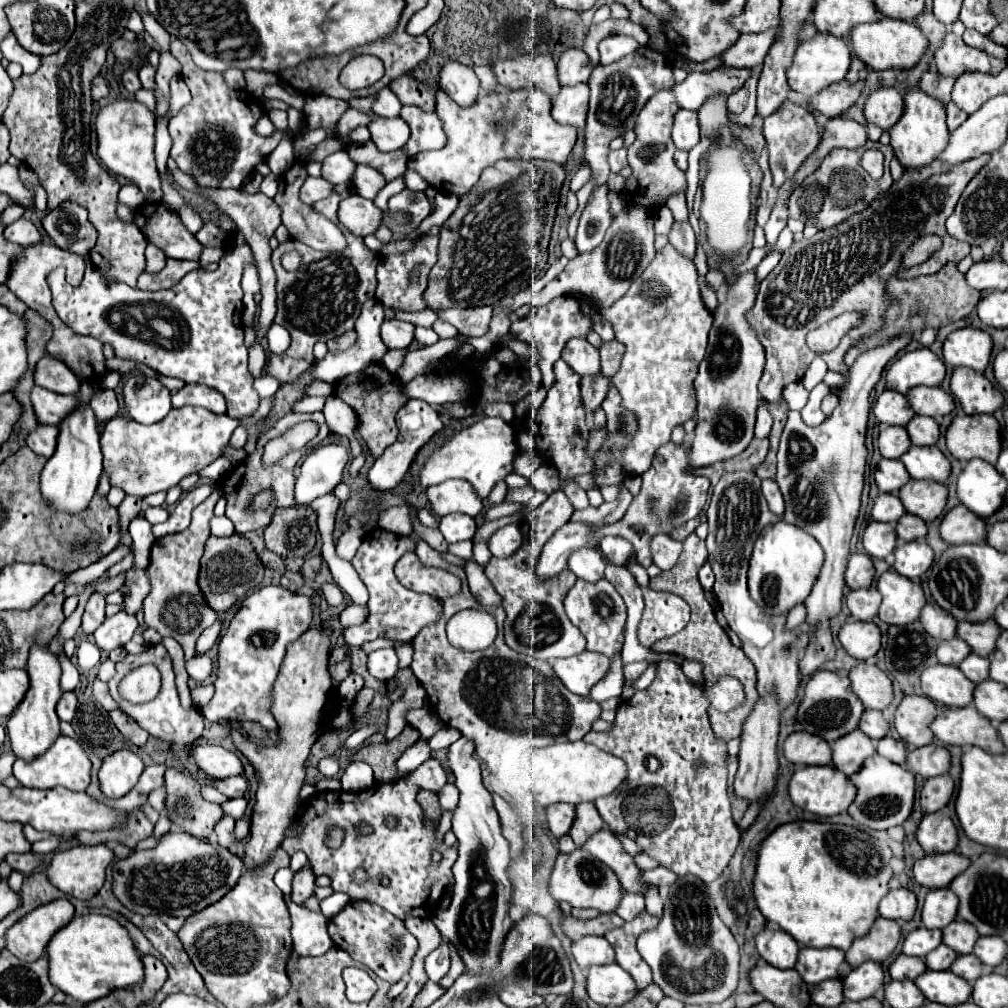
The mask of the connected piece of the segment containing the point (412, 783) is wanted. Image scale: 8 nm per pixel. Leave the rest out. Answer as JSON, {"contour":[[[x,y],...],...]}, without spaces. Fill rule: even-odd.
{"contour":[[[430,758],[417,770],[395,780],[393,784],[373,784],[369,790],[363,792],[321,792],[317,794],[309,804],[305,804],[297,816],[297,822],[305,826],[303,834],[299,838],[289,838],[283,842],[283,848],[293,854],[297,850],[303,850],[315,870],[315,874],[327,874],[331,878],[331,886],[337,892],[349,894],[353,900],[367,900],[373,902],[393,916],[405,920],[409,916],[417,918],[429,918],[431,912],[437,906],[437,900],[443,896],[445,888],[453,884],[451,868],[457,858],[455,846],[445,846],[435,840],[437,824],[425,826],[425,814],[419,802],[415,800],[417,792],[421,789],[439,792],[447,783],[447,772],[443,770],[439,760]],[[391,814],[399,818],[397,828],[387,828],[385,816]],[[369,822],[375,832],[371,836],[357,834],[357,824]],[[331,828],[341,828],[345,832],[345,838],[337,850],[331,850],[325,846],[327,832]],[[439,850],[443,852],[443,862],[439,866],[431,866],[431,852]],[[357,868],[365,868],[367,880],[363,884],[353,882],[353,874]],[[385,874],[391,878],[391,884],[387,888],[379,888],[379,876]],[[417,908],[423,908],[423,912],[413,912]],[[429,908],[429,910],[427,910]]]}

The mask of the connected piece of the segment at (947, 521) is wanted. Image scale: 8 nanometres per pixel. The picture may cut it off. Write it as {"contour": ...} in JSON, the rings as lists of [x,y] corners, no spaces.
{"contour":[[[959,504],[945,514],[939,532],[947,544],[979,544],[985,542],[987,524],[983,518]]]}

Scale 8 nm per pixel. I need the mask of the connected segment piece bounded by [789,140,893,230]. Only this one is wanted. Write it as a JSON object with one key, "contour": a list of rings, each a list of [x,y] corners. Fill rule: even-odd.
{"contour":[[[867,140],[867,144],[859,150],[847,150],[847,148],[833,148],[821,162],[821,166],[805,178],[805,182],[801,186],[795,188],[795,192],[789,198],[789,212],[795,218],[795,212],[803,214],[805,222],[815,224],[819,230],[827,230],[827,228],[835,228],[839,226],[839,222],[845,222],[853,212],[863,212],[879,194],[885,194],[891,184],[891,172],[889,172],[889,162],[893,160],[893,150],[891,146],[883,146],[881,142],[871,142]],[[869,148],[877,148],[885,154],[885,174],[881,176],[881,180],[873,180],[859,164],[861,156],[865,150]],[[835,180],[835,192],[831,190],[831,184]]]}

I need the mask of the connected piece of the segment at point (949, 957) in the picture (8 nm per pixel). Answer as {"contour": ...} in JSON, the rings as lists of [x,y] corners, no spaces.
{"contour":[[[941,944],[939,948],[935,948],[933,952],[929,952],[929,954],[925,956],[925,962],[927,962],[927,968],[929,968],[929,970],[949,970],[957,956],[959,956],[959,954],[957,954],[955,950],[951,950],[949,946]]]}

